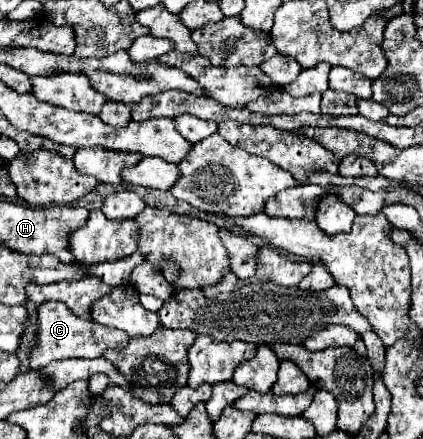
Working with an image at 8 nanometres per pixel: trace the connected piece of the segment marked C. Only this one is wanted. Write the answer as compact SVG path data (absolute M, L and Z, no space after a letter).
M45 302L37 308L37 314L39 314L39 334L37 334L37 346L33 348L31 354L33 370L41 370L49 362L63 358L99 358L109 348L123 350L123 346L127 346L127 342L131 340L129 334L123 334L123 330L77 318L61 302Z

